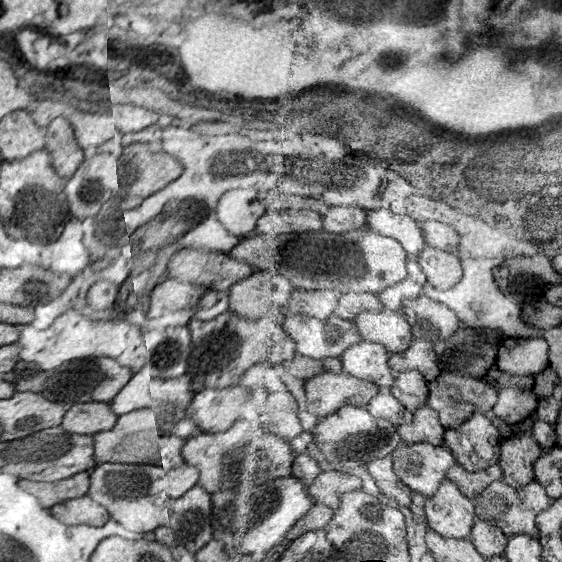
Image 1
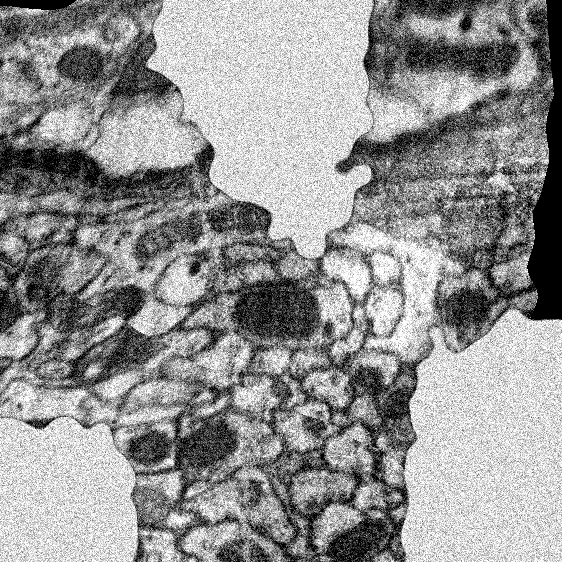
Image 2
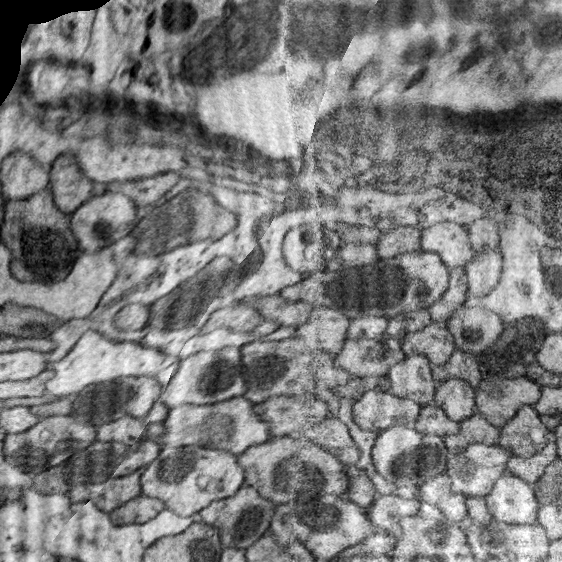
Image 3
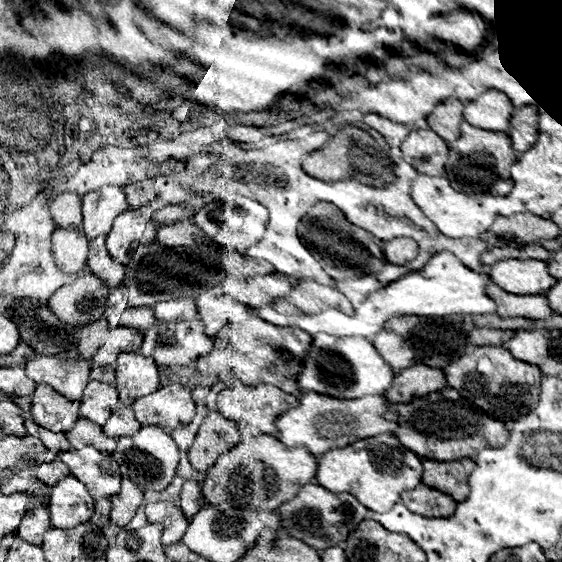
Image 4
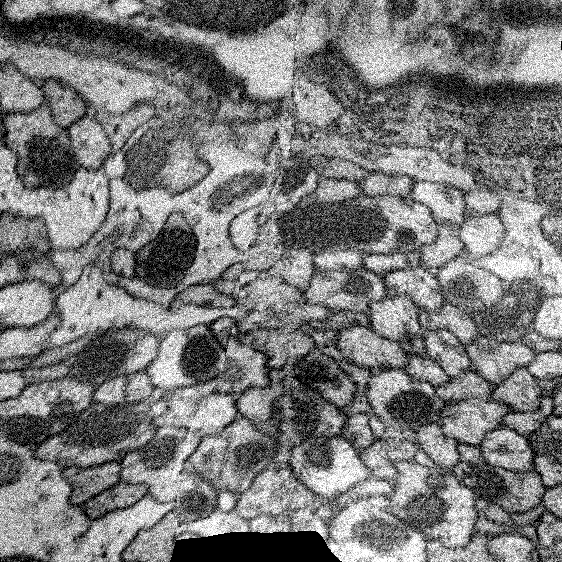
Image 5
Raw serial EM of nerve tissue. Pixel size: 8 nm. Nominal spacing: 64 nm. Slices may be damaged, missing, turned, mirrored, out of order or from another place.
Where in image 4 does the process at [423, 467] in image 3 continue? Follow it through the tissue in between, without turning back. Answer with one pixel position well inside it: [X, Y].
[151, 460]

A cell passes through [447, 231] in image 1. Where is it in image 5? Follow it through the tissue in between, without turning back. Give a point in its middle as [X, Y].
[484, 201]

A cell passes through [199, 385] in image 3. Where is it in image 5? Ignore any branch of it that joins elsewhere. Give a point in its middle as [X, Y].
[188, 356]

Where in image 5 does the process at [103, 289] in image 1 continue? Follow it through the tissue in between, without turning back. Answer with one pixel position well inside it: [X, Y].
[122, 263]

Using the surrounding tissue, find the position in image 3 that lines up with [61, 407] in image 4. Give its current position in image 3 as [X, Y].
[516, 431]

